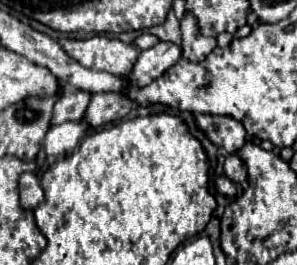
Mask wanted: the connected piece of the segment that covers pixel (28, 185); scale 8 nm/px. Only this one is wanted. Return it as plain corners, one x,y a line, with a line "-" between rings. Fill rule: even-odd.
31,172
21,174
19,192
21,192
21,206
25,210
35,210
43,202
43,188
39,184
39,178

